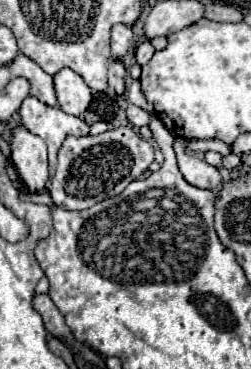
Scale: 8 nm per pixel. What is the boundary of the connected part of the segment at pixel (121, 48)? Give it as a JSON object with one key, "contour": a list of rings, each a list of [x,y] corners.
{"contour":[[[123,24],[115,26],[111,30],[111,58],[123,60],[131,48],[131,42],[133,42],[131,28],[123,28]]]}

